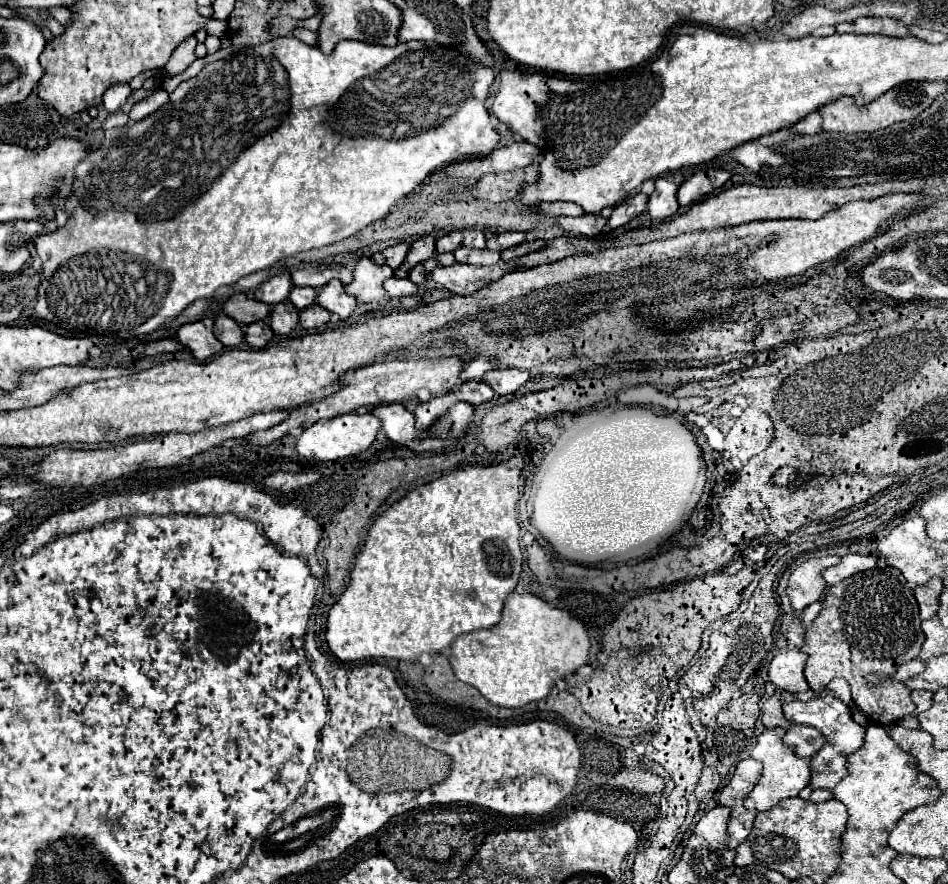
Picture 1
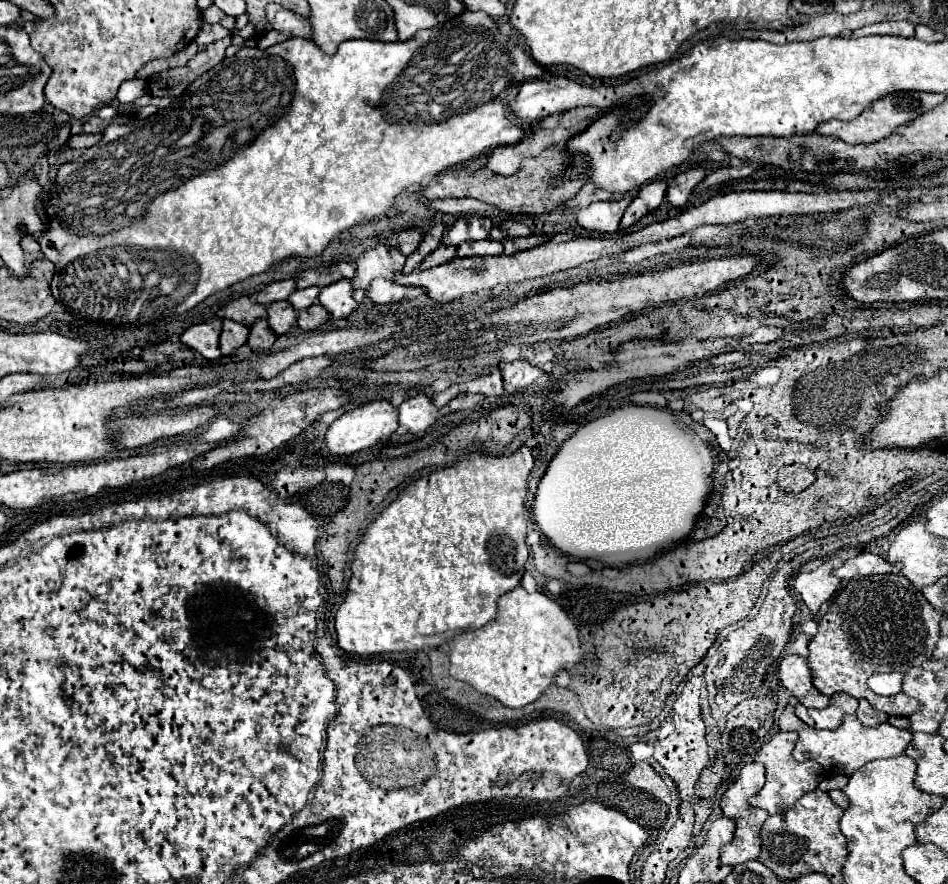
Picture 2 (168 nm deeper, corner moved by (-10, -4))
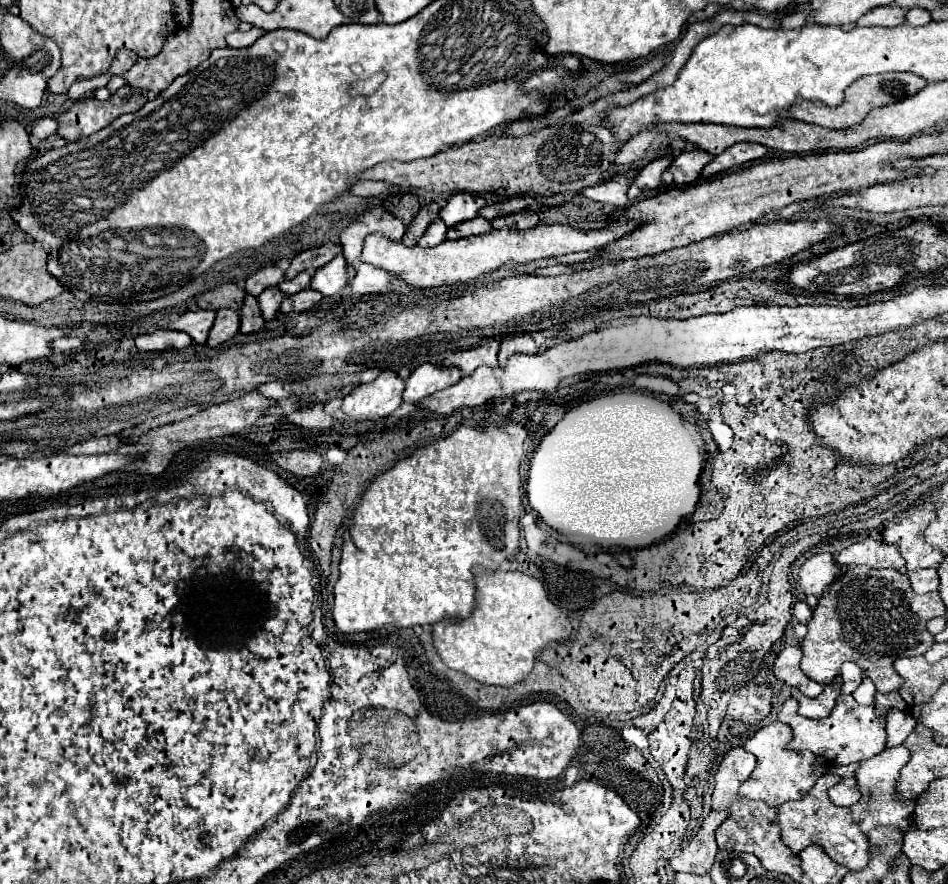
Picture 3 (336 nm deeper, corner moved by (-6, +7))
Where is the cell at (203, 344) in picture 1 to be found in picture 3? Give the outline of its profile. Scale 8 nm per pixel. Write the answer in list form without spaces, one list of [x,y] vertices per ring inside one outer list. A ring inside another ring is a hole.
[[[195,309],[195,311],[187,311],[177,321],[169,323],[169,329],[183,331],[183,333],[191,335],[195,343],[203,345],[207,341],[207,335],[209,335],[209,329],[211,329],[213,321],[215,321],[215,311]]]

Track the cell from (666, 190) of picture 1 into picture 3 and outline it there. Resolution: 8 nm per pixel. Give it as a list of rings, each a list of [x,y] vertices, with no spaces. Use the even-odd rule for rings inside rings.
[[[701,149],[683,151],[679,157],[675,157],[669,171],[673,173],[673,179],[675,179],[677,185],[689,185],[689,183],[695,183],[699,179],[701,169],[711,159],[713,159],[713,155],[707,153],[707,151],[701,151]]]

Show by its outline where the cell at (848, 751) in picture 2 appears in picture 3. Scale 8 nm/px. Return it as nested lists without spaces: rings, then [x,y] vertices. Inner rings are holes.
[[[839,695],[833,713],[827,719],[805,719],[797,713],[797,701],[791,697],[783,703],[779,711],[779,721],[787,723],[793,729],[793,741],[787,745],[793,751],[811,751],[825,757],[831,765],[849,765],[855,761],[869,759],[885,749],[885,721],[877,719],[875,709],[859,705],[853,695]]]

